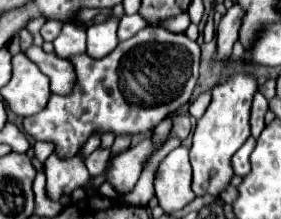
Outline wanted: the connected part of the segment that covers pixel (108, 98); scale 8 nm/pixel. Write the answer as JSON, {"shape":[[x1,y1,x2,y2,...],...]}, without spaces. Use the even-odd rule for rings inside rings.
{"shape":[[147,26,139,30,135,36,119,42,119,46,101,60,95,60,87,54,75,54,69,58,69,62,73,62,77,74,73,90,65,96,51,94,49,104,43,112,23,118,25,132,39,142,51,142,55,146,53,152,61,158,73,158,87,142,87,138,93,134,113,132,115,136,119,134,135,136,135,134,153,132,153,126,157,126,157,122,161,122,171,112,179,110,183,104,191,100,199,78,197,42,189,40,185,34,177,34,161,26]]}

